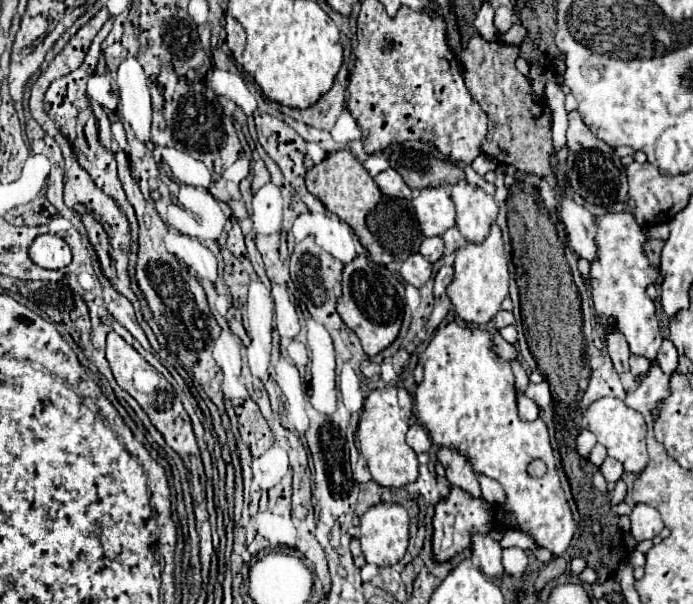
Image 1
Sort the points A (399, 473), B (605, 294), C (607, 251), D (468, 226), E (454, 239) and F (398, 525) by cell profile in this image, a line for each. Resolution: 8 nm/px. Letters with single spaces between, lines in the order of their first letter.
A
B C
D
E
F

